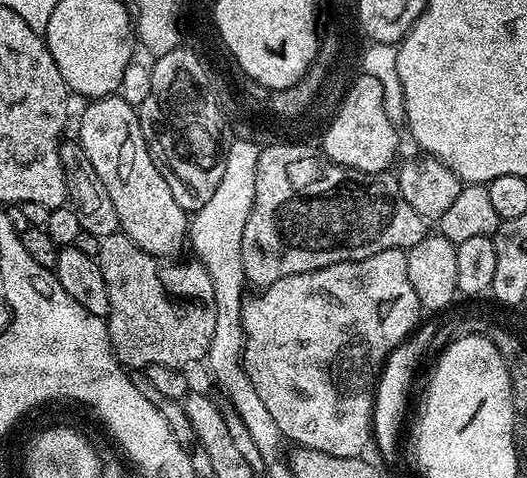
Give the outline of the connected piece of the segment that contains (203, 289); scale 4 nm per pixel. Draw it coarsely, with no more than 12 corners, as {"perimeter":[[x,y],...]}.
{"perimeter":[[121,233],[96,258],[123,367],[205,360],[216,297],[203,263]]}

